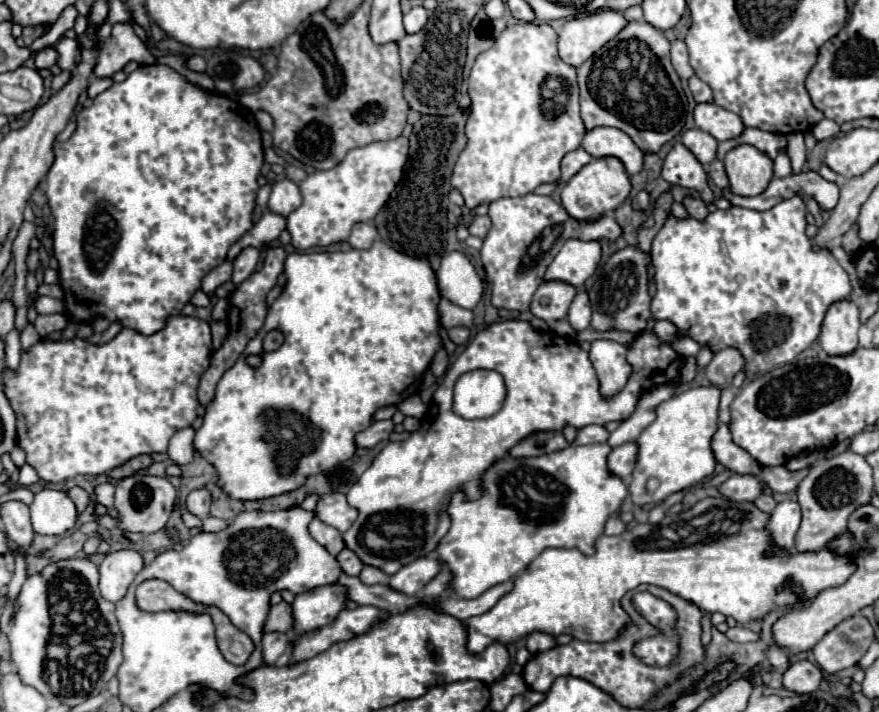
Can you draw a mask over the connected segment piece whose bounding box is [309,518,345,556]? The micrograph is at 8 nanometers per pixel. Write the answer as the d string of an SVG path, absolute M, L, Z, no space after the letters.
M315 518L315 520L309 524L309 532L311 532L311 536L313 536L321 546L325 546L327 552L333 554L333 556L337 556L337 554L345 548L343 538L341 538L341 532L335 530L335 528L331 528L331 526L327 526L327 524L323 524L319 518Z

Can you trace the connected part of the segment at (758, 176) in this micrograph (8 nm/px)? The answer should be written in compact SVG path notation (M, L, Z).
M737 146L725 156L725 172L731 192L737 196L759 196L773 178L773 160L753 146Z

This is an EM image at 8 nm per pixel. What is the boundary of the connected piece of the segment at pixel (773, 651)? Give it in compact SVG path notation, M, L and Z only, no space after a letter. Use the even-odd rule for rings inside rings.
M769 648L769 650L767 650L767 654L771 656L771 658L769 658L769 662L775 666L777 674L781 674L781 676L783 676L783 670L787 668L787 662L789 662L789 660L787 660L787 656L789 656L789 654L787 654L787 652L781 652L779 648Z

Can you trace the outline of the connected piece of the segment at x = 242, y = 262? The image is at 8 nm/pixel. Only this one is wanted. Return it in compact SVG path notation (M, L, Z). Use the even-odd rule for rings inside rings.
M245 248L233 262L235 270L233 270L233 284L239 286L245 278L249 278L257 266L257 260L259 260L259 250L257 248Z

